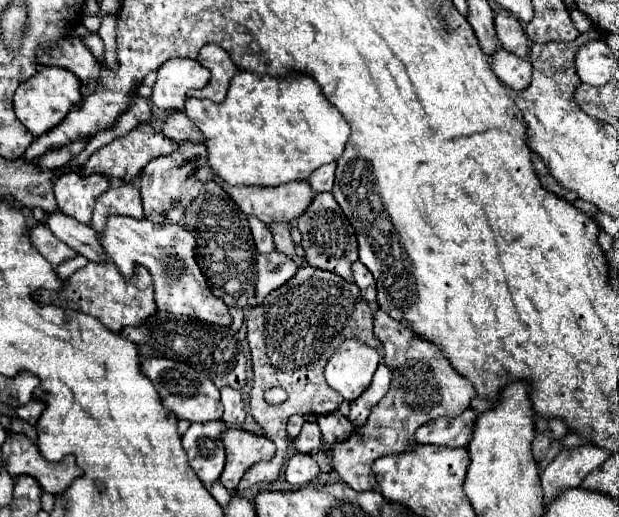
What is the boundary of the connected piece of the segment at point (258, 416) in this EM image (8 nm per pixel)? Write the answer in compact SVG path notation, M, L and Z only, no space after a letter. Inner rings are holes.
M309 264L301 266L297 270L297 274L287 284L283 284L283 288L277 288L275 292L271 292L271 296L267 296L267 300L263 300L263 304L257 304L249 310L249 314L247 314L247 340L249 340L251 358L253 358L253 384L251 384L251 392L249 392L249 406L251 406L253 418L263 426L265 434L275 442L277 452L271 460L261 460L259 464L253 464L243 474L243 480L239 482L237 492L243 492L257 482L277 480L281 468L287 462L285 424L291 414L317 414L319 416L319 414L331 414L341 406L343 396L339 396L325 382L323 368L325 368L327 360L331 358L331 354L341 346L341 342L349 340L349 338L361 340L363 344L367 344L371 348L377 348L381 344L379 338L373 334L373 312L371 312L369 304L363 300L357 284L347 282L333 272L311 268ZM269 388L283 388L287 392L287 400L277 406L267 404L263 394Z

